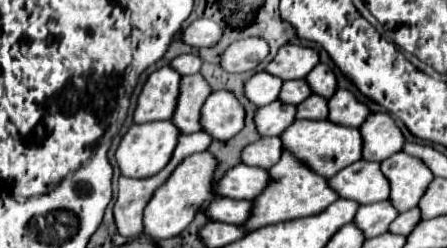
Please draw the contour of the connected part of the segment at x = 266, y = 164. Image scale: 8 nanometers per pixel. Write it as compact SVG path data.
M264 137L264 139L256 141L256 143L250 143L242 151L242 163L270 169L272 165L278 163L280 155L282 155L282 141L280 141L280 137Z

